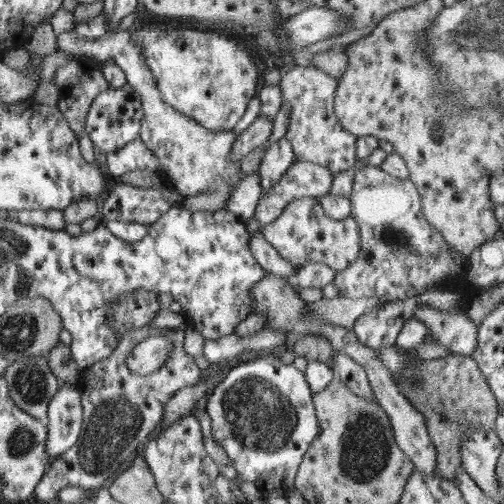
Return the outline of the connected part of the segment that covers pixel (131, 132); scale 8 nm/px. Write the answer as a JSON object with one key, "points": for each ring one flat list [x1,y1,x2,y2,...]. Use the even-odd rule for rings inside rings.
{"points":[[129,85,118,89,111,87,91,103,85,130,88,132,94,146,100,148,106,155,124,148,132,140,140,139,142,116,144,116,142,99,140,99,140,95,134,88]]}

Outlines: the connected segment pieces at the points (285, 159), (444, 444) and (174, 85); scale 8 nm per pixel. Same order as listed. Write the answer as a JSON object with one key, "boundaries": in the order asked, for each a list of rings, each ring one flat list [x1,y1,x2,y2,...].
{"boundaries":[[[284,137,271,143,258,168,262,193,266,193,270,187,274,187,274,183,280,180,280,177,295,161,292,147]],[[451,352,450,355,431,360,417,357,414,363,408,363,408,369,406,369,406,373,400,381,399,390,426,417,427,432,437,453,435,474,444,481,456,482,459,471,463,468,461,449,463,438,460,438,460,435,463,434,463,426,470,429,492,431,499,415,499,404,487,382,487,378,478,368,477,362,471,355,459,355]],[[153,25,134,30,132,44,140,47,163,93,163,99,212,131,232,131,256,94,258,68,242,42,216,32,175,28,162,32]]]}

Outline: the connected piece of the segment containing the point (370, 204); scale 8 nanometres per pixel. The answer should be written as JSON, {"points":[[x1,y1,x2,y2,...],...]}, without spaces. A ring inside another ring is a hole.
{"points":[[366,165,354,173,350,199,351,217,362,230,362,250,354,263,343,271,337,271,332,278,338,288,338,296,396,301,422,294,432,287,445,288,461,293,456,307,446,313,462,313,466,309,470,299,479,291,468,281,468,259,454,254,439,229,426,220,422,196,412,181,398,180,380,167]]}

